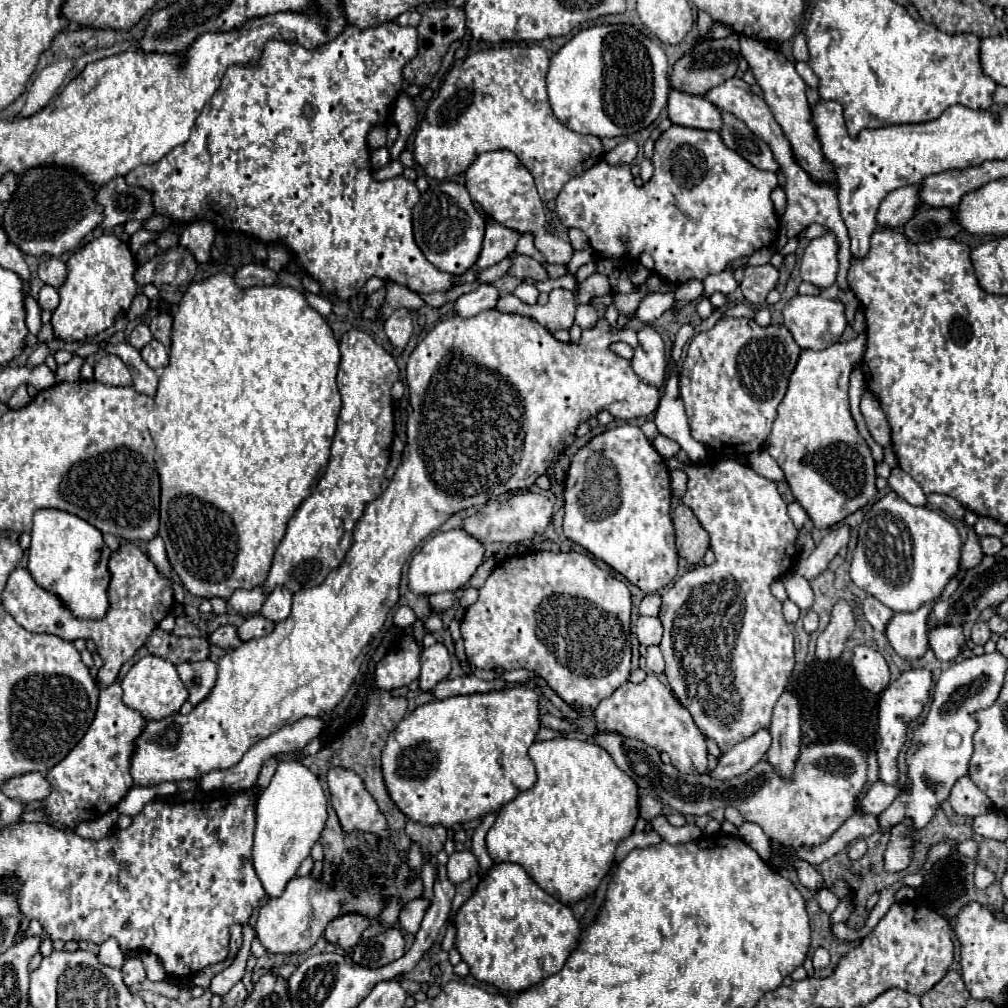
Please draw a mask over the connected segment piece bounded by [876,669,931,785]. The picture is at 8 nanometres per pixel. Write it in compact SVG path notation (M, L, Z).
M911 669L907 673L901 673L899 679L887 687L887 691L881 693L878 703L878 741L876 746L879 757L879 781L887 785L897 783L897 753L903 747L907 723L923 713L923 707L929 699L931 689L931 673L927 669Z

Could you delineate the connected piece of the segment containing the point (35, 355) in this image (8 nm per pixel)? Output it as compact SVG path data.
M39 345L39 347L37 347L37 349L35 349L31 355L29 355L29 359L27 359L27 367L29 367L29 369L35 369L35 367L43 365L47 355L49 355L47 345Z

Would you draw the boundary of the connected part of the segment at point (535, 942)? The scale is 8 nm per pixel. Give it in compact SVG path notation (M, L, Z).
M495 863L485 871L485 877L473 889L473 895L459 907L455 913L455 949L461 953L461 959L469 965L471 975L477 981L495 985L501 991L523 991L563 969L571 949L579 943L579 923L573 911L561 901L553 899L549 893L539 889L535 881L525 873L521 865L515 863Z

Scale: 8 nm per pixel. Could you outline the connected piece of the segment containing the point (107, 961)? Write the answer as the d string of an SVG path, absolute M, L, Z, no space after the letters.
M107 939L105 943L101 943L99 961L103 965L113 967L113 969L121 969L123 967L123 961L125 961L125 953L121 951L121 947L119 947L119 943L115 939Z

